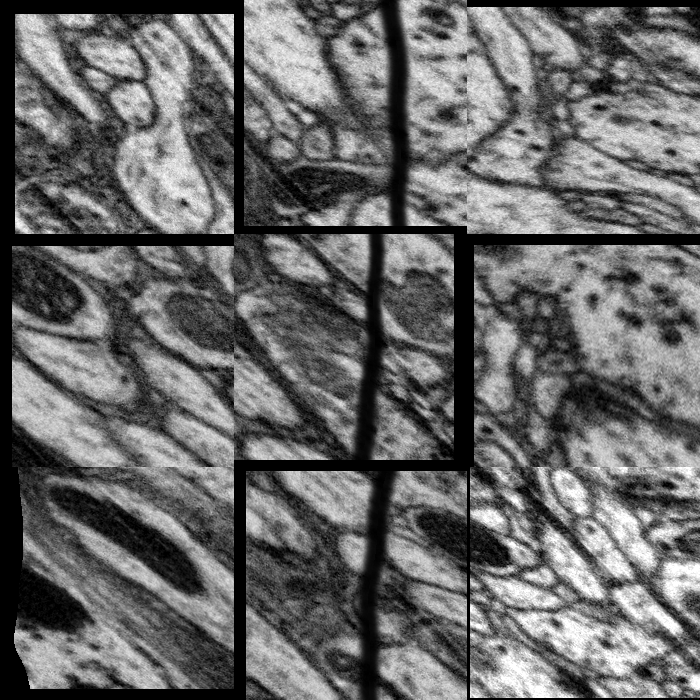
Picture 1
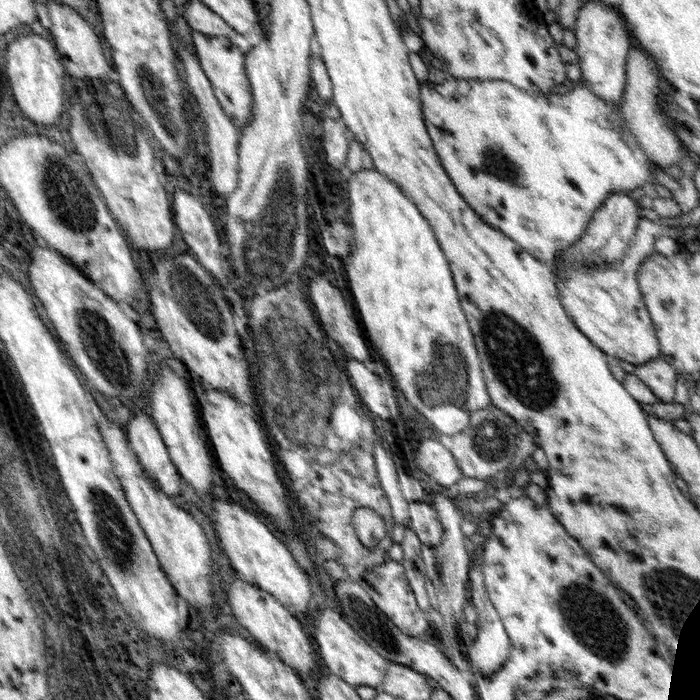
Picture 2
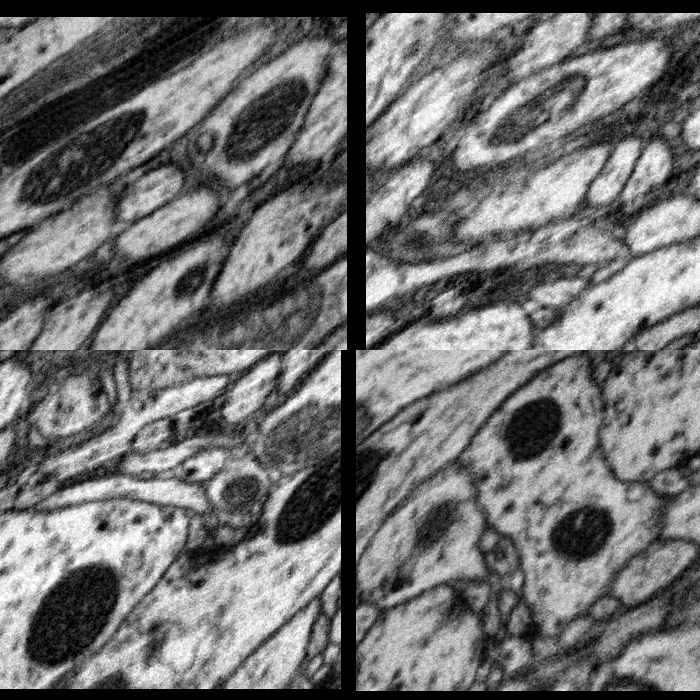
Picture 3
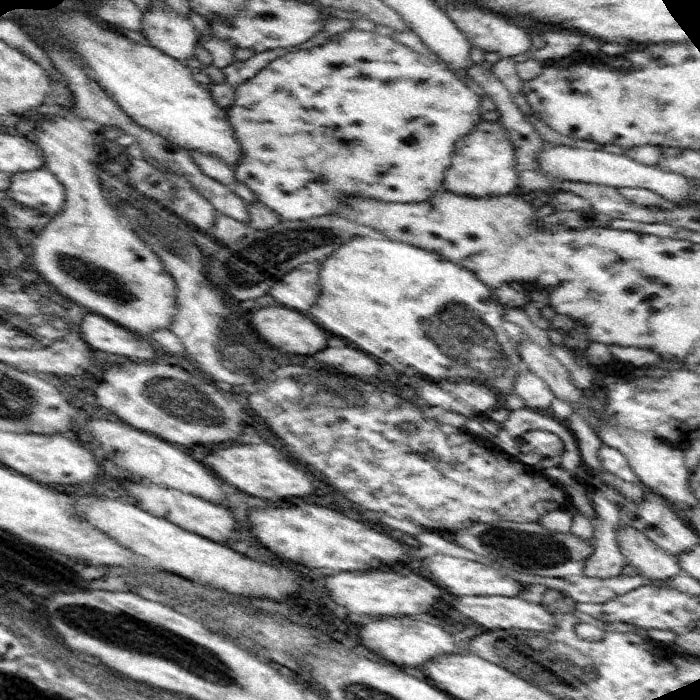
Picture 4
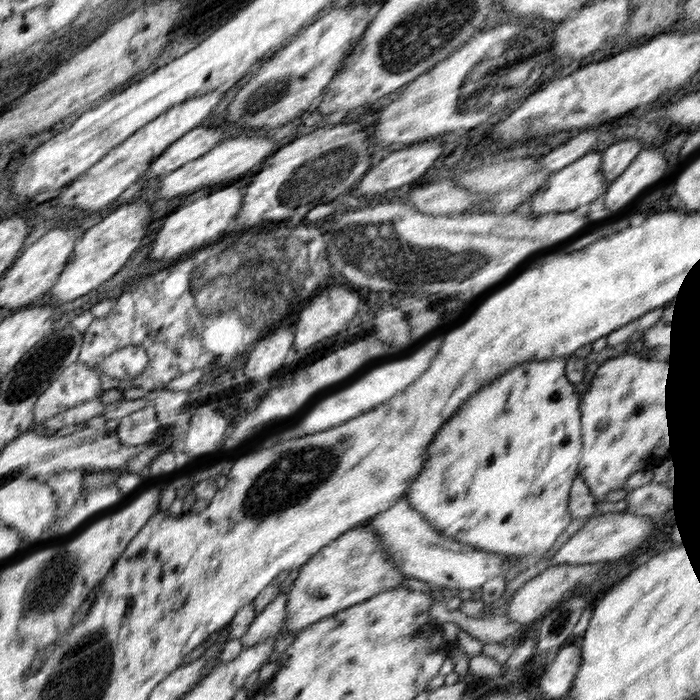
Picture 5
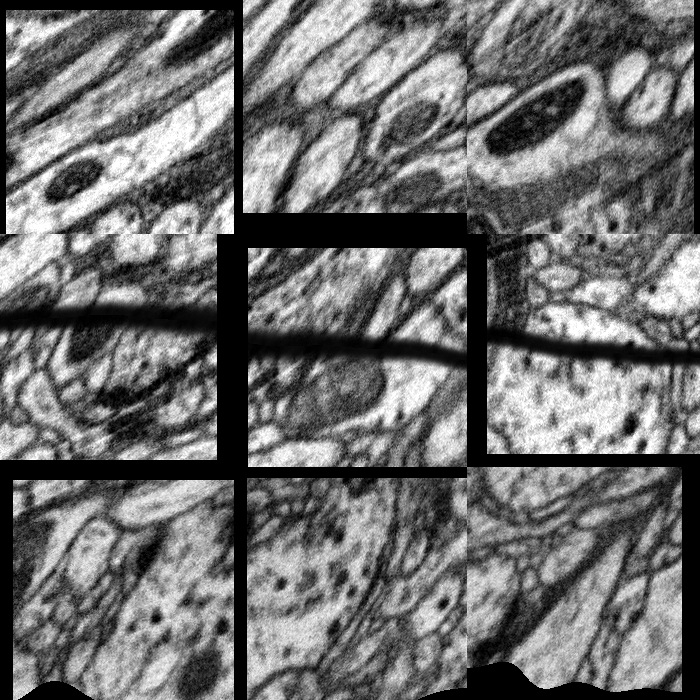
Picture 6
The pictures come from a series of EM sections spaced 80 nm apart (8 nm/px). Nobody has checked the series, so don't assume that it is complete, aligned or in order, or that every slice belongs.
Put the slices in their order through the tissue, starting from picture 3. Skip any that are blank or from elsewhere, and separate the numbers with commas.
3, 2, 5, 1, 4, 6

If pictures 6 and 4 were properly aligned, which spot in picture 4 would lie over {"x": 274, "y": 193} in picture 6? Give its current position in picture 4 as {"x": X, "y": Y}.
{"x": 283, "y": 503}

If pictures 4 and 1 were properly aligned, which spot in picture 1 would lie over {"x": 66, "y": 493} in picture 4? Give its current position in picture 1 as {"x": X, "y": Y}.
{"x": 73, "y": 392}

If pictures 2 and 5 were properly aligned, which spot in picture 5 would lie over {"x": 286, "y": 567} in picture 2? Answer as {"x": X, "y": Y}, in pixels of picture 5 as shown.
{"x": 80, "y": 288}

